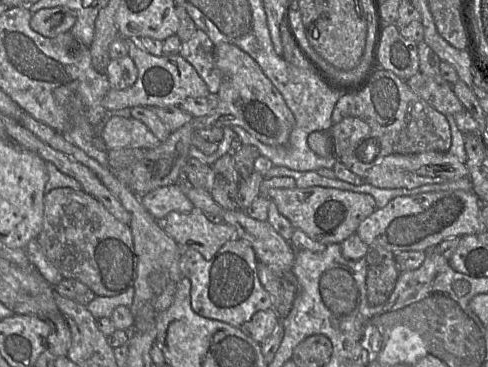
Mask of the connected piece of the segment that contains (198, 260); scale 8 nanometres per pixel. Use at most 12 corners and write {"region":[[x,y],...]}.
{"region":[[229,240],[209,261],[185,248],[191,307],[239,328],[273,307],[255,251]]}

